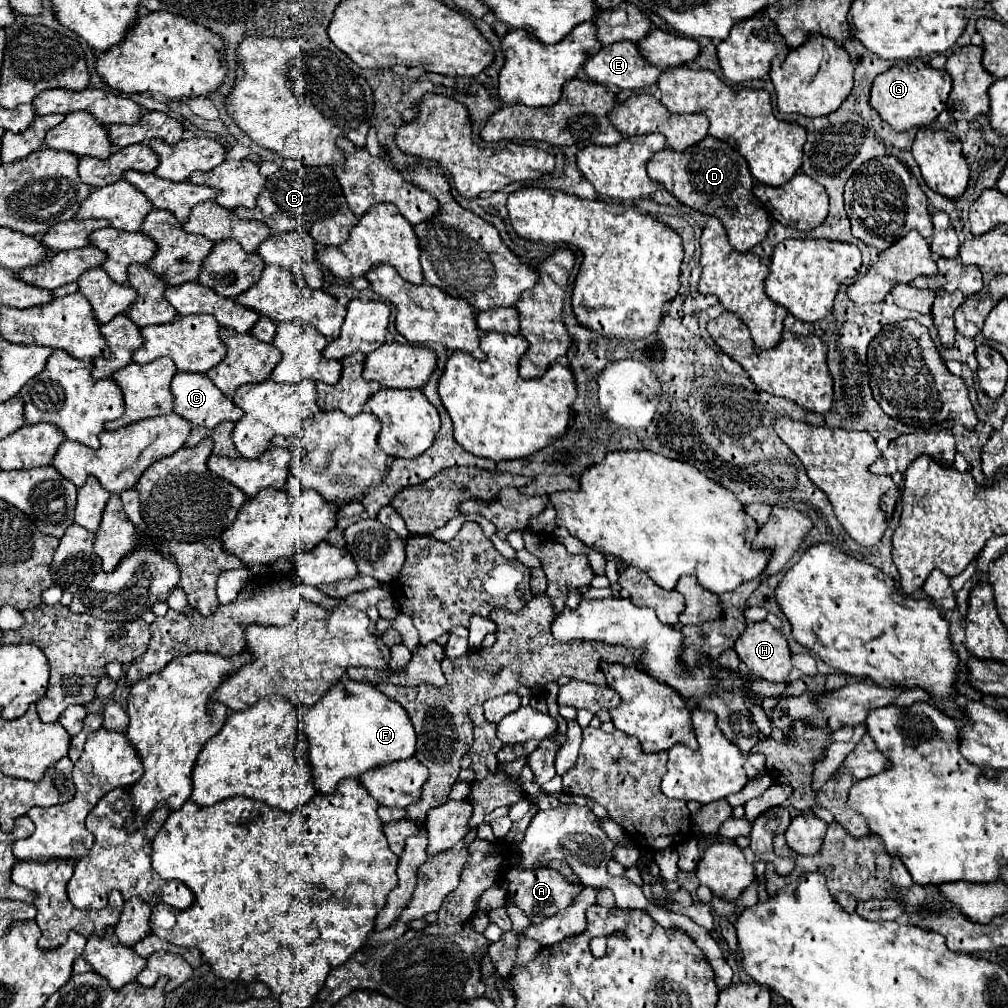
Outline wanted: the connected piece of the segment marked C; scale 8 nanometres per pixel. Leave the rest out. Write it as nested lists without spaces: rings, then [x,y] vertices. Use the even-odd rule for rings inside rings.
[[[178,372],[170,388],[176,400],[176,414],[196,426],[214,428],[222,420],[238,422],[244,416],[242,408],[226,398],[204,374]]]

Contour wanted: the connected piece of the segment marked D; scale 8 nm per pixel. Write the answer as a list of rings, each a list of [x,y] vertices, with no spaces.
[[[706,136],[702,142],[696,142],[684,152],[662,148],[648,162],[648,174],[650,178],[662,182],[664,188],[670,190],[682,204],[720,218],[734,250],[748,252],[766,238],[772,220],[766,208],[752,194],[754,178],[748,170],[746,158],[740,156],[728,142]]]

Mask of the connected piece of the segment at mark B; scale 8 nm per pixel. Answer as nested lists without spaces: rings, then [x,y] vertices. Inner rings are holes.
[[[302,166],[296,170],[280,168],[276,174],[268,176],[256,208],[236,208],[234,214],[242,220],[260,220],[268,224],[272,232],[290,232],[294,228],[308,230],[322,246],[342,246],[348,242],[350,230],[358,224],[358,216],[348,208],[334,170],[314,166]]]

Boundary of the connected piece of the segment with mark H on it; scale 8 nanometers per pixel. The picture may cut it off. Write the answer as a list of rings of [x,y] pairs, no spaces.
[[[768,622],[748,624],[734,648],[746,668],[762,680],[784,682],[792,672],[788,642]]]

